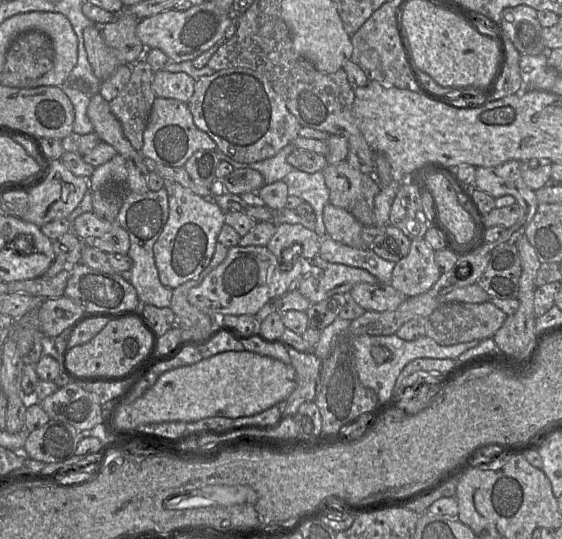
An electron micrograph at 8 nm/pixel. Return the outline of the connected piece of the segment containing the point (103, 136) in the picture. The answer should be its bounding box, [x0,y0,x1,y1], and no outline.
[87,93,144,159]

